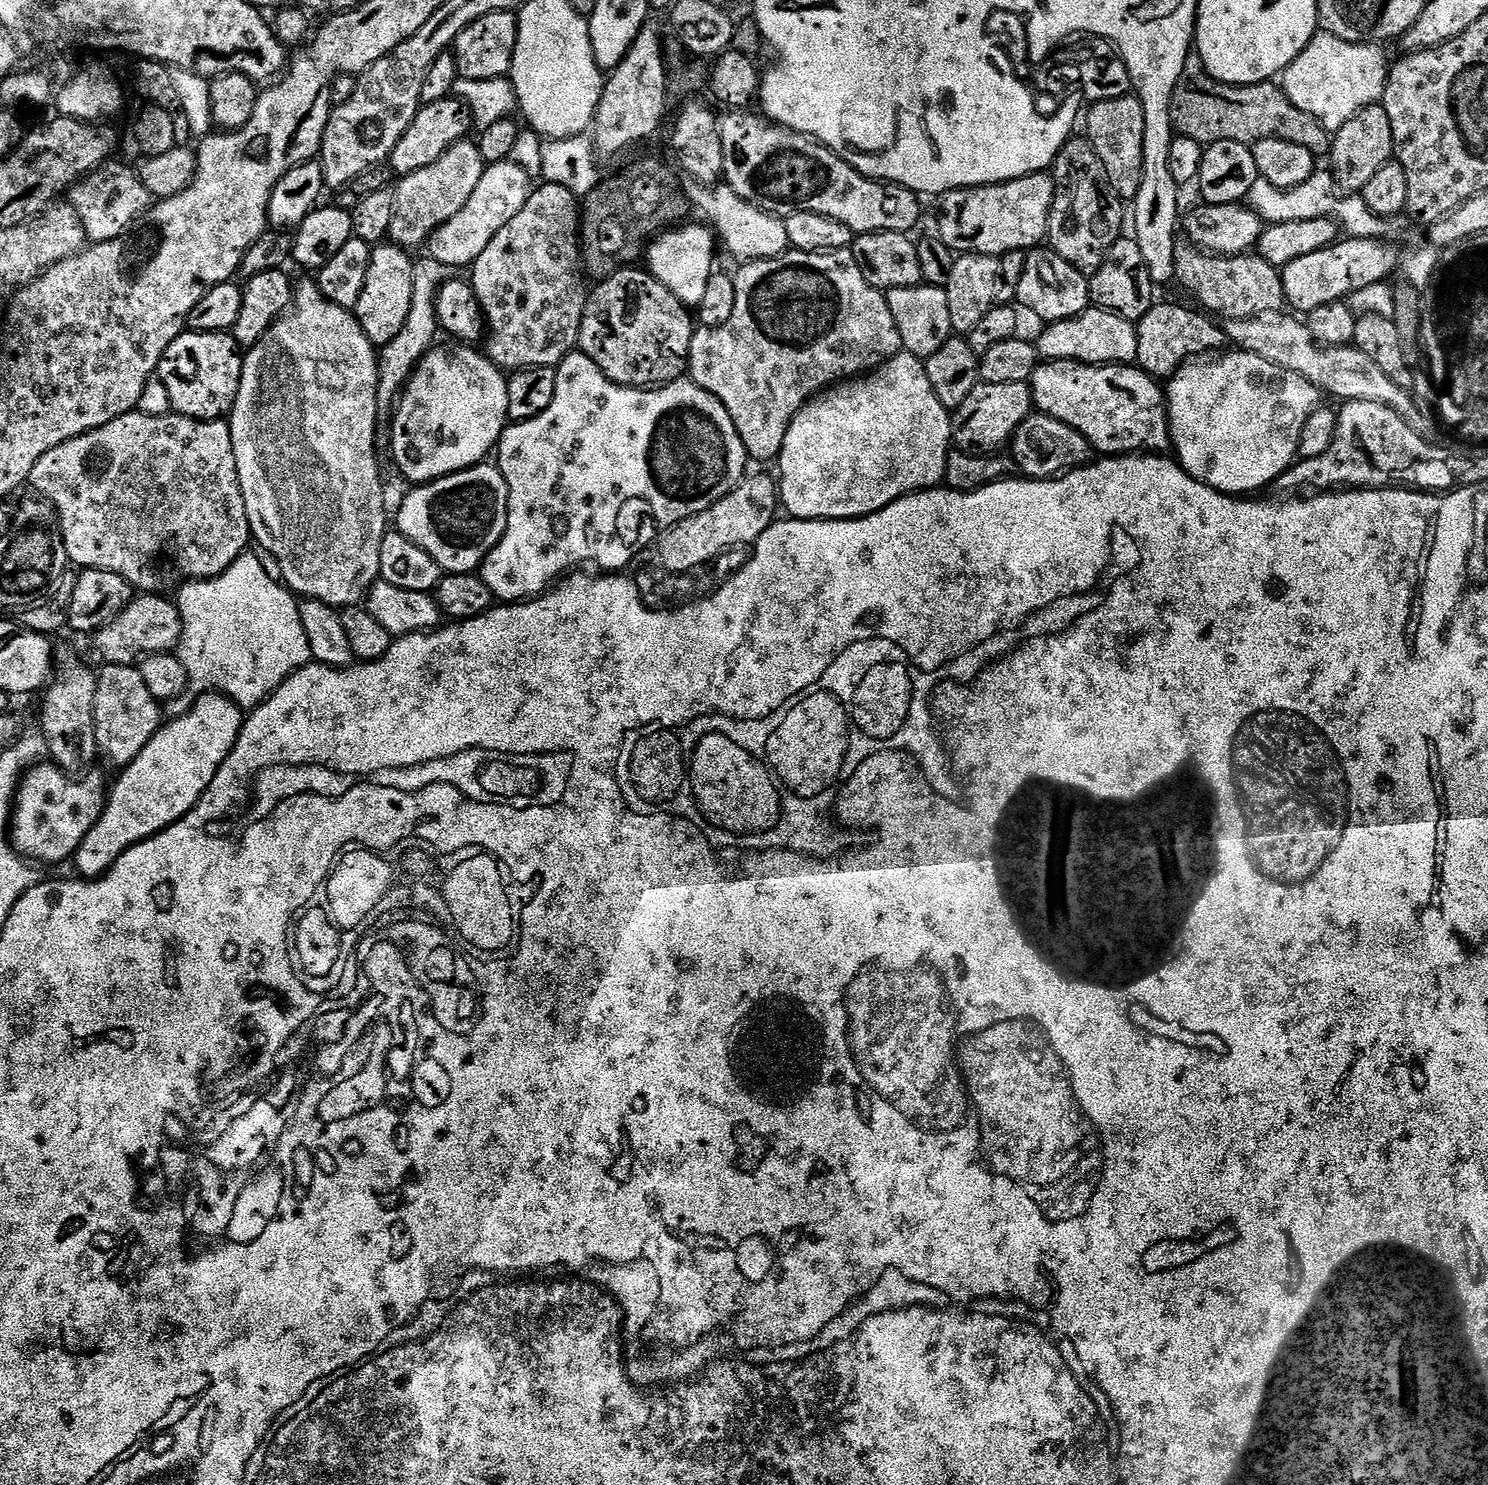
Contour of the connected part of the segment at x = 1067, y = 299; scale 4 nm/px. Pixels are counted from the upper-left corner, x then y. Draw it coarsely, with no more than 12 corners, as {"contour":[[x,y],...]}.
{"contour":[[1048,246],[1025,255],[1016,300],[1043,322],[1090,307],[1090,280]]}

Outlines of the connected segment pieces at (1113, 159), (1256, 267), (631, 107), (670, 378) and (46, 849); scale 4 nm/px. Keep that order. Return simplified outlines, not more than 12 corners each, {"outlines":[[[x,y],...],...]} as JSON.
{"outlines":[[[1092,104],[1086,139],[1121,200],[1144,173],[1144,104]],[[1176,245],[1176,280],[1205,313],[1232,322],[1286,304],[1259,254]],[[649,19],[604,81],[601,157],[659,130],[667,113],[662,29]],[[625,266],[589,291],[578,348],[615,384],[687,373],[694,316]],[[100,772],[23,773],[10,839],[32,862],[73,859],[99,821]]]}

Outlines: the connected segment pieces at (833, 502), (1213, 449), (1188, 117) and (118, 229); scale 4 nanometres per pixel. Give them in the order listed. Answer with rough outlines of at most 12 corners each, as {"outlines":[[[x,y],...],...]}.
{"outlines":[[[901,351],[812,397],[778,457],[798,520],[944,480],[949,409]],[[1257,352],[1167,381],[1171,447],[1219,492],[1275,485],[1322,392]],[[1188,55],[1172,126],[1205,146],[1277,136],[1318,158],[1329,129],[1279,83],[1223,84]],[[101,164],[70,189],[92,244],[154,203],[135,167]]]}

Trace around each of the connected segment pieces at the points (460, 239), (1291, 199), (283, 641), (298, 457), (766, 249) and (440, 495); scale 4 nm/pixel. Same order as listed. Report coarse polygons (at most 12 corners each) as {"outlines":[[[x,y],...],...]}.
{"outlines":[[[487,165],[466,206],[432,232],[429,257],[469,267],[522,210],[531,175]],[[1331,169],[1278,189],[1257,177],[1247,203],[1265,223],[1334,215],[1349,237],[1392,238],[1405,217],[1340,195]],[[245,554],[185,583],[197,693],[251,710],[313,659],[297,597]],[[319,283],[243,353],[252,540],[367,597],[390,528],[378,348]],[[685,171],[680,188],[737,263],[789,249],[785,219],[727,181]],[[481,462],[409,489],[395,527],[445,573],[475,573],[506,530]]]}

